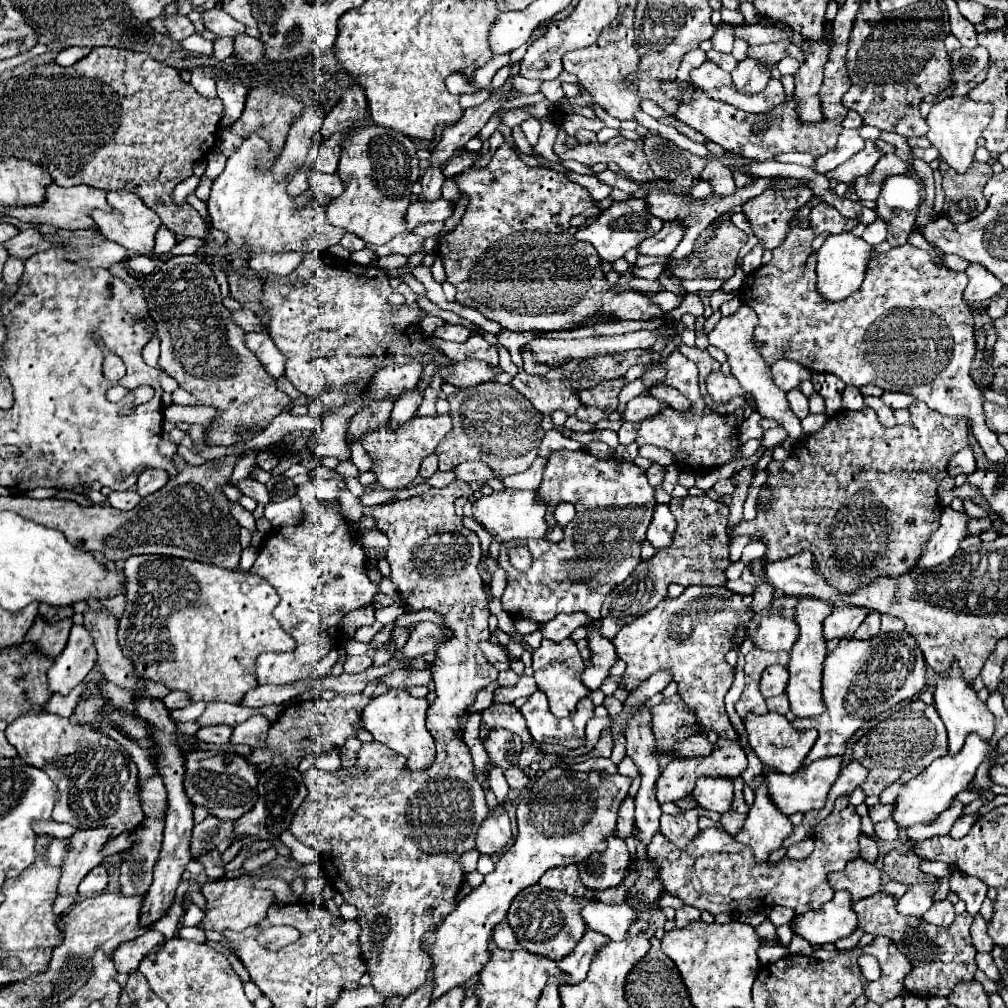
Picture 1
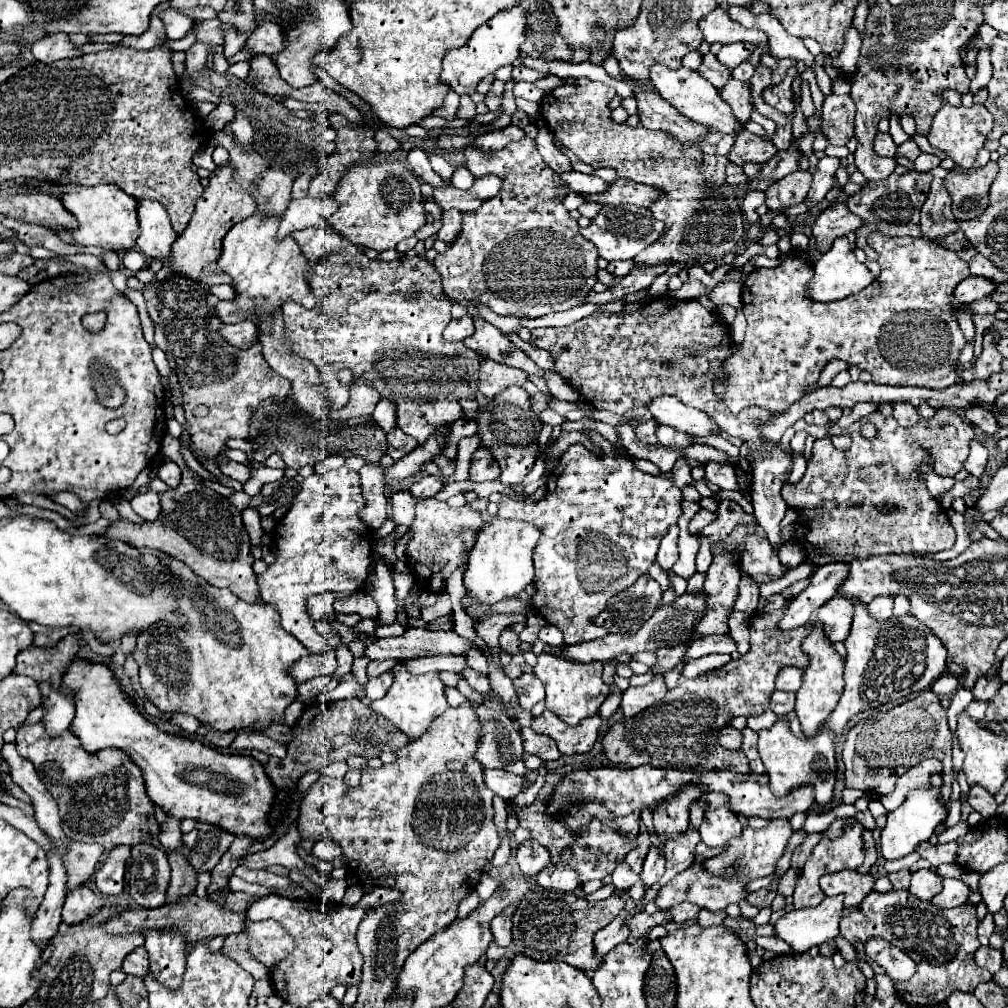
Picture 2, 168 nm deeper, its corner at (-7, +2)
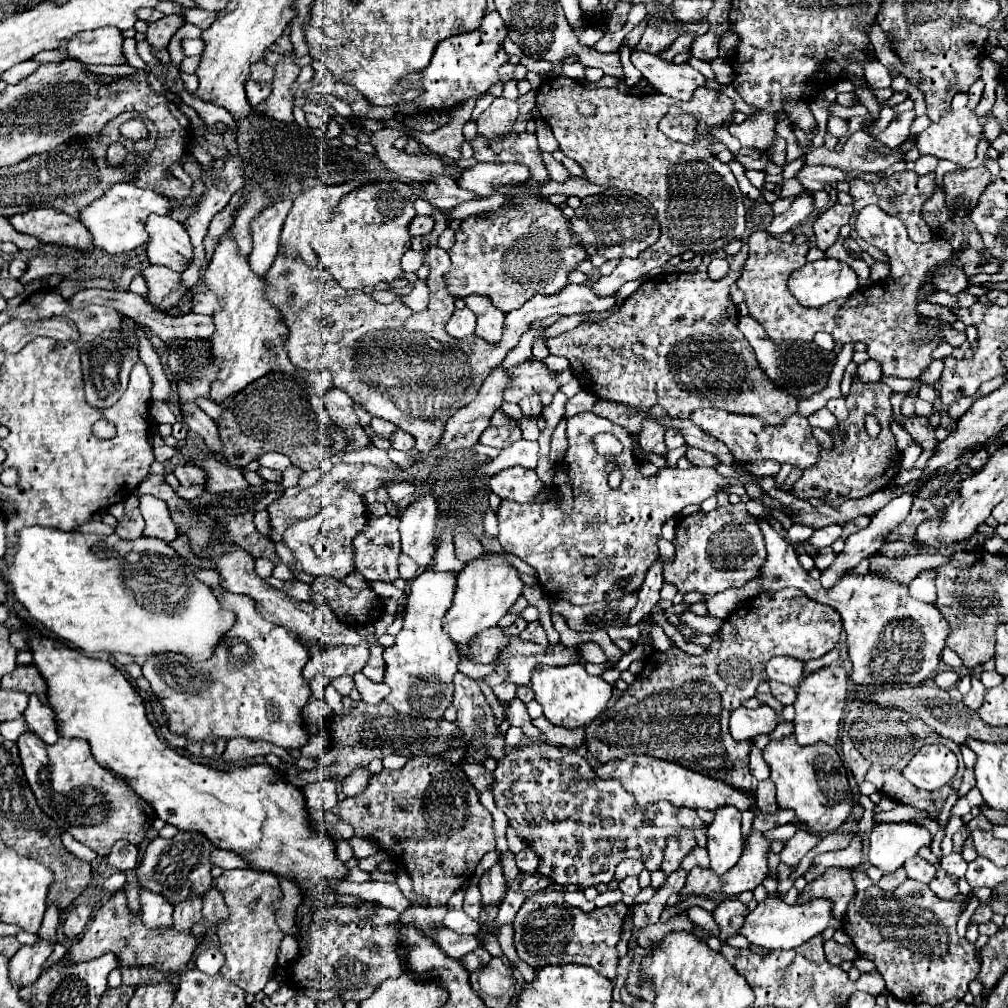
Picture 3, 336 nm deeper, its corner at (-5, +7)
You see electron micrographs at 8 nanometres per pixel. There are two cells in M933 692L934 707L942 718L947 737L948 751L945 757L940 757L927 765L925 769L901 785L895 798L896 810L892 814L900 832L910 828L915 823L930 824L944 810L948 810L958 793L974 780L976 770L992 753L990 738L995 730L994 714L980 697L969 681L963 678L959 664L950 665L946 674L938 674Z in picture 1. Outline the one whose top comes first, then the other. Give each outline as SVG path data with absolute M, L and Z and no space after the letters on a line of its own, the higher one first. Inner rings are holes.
M951 664L946 674L938 674L937 676L936 689L932 691L933 704L938 715L942 718L947 732L949 754L954 755L962 749L969 733L974 732L982 737L982 740L990 740L995 730L994 714L988 709L986 703L978 697L976 689L972 687L970 682L963 678L963 671L959 668L959 664Z
M974 732L969 733L958 753L946 754L945 757L936 759L931 765L927 765L920 775L901 785L895 798L896 810L891 817L900 832L904 832L915 823L930 824L942 811L948 810L955 801L955 796L974 780L976 770L991 753L990 740L982 740L982 737Z

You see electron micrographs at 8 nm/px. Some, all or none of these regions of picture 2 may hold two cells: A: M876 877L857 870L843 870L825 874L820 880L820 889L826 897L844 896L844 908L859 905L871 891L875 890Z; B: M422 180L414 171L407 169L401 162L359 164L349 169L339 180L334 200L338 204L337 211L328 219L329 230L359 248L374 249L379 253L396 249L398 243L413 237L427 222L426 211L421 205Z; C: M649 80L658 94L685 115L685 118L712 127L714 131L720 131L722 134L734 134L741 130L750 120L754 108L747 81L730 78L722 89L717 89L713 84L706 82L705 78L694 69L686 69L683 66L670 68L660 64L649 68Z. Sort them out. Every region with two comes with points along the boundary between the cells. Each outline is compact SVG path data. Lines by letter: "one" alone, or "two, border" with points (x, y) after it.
A: one
B: one
C: two, border (720, 89), (720, 96), (730, 106), (732, 115), (741, 128)

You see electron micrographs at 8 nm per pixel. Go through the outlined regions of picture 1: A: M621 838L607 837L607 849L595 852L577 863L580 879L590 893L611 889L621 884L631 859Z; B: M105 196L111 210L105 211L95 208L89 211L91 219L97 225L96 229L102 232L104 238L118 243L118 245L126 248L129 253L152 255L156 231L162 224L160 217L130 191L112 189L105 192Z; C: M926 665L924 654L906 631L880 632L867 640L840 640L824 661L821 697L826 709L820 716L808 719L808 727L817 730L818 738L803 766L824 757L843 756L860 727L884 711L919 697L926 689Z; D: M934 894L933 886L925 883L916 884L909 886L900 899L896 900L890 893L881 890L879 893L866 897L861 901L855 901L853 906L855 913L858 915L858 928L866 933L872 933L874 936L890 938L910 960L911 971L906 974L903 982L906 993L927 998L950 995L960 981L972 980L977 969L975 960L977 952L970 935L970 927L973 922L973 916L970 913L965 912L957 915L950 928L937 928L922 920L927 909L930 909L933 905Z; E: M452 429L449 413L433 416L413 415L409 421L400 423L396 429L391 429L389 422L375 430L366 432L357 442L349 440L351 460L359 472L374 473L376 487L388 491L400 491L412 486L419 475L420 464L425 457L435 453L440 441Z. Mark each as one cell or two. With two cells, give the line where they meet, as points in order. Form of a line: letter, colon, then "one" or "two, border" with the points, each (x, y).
A: one
B: one
C: one
D: two, border (897, 900), (895, 908), (902, 915), (912, 915), (921, 919)
E: two, border (359, 440), (361, 446), (374, 463), (370, 470)

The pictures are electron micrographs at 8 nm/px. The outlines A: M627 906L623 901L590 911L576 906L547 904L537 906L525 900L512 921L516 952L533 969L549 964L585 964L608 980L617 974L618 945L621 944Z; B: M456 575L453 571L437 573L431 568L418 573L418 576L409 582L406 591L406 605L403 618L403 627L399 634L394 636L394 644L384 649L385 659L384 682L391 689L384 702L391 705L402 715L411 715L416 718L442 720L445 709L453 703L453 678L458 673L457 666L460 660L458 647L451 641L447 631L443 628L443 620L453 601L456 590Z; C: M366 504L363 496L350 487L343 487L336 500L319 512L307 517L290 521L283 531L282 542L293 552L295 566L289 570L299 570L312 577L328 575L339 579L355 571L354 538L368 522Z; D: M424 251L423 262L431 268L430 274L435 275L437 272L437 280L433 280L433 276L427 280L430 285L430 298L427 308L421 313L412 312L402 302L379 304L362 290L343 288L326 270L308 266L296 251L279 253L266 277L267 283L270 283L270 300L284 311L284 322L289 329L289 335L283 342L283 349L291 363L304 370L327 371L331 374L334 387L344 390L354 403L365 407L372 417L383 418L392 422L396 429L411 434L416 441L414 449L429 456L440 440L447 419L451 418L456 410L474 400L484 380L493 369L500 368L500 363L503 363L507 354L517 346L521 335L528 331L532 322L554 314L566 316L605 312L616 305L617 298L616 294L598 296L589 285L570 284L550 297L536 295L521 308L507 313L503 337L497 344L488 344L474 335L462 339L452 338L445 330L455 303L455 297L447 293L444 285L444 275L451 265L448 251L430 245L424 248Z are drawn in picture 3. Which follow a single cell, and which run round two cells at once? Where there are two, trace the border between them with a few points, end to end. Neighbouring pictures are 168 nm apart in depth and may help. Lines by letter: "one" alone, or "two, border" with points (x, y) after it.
A: one
B: one
C: one
D: one

